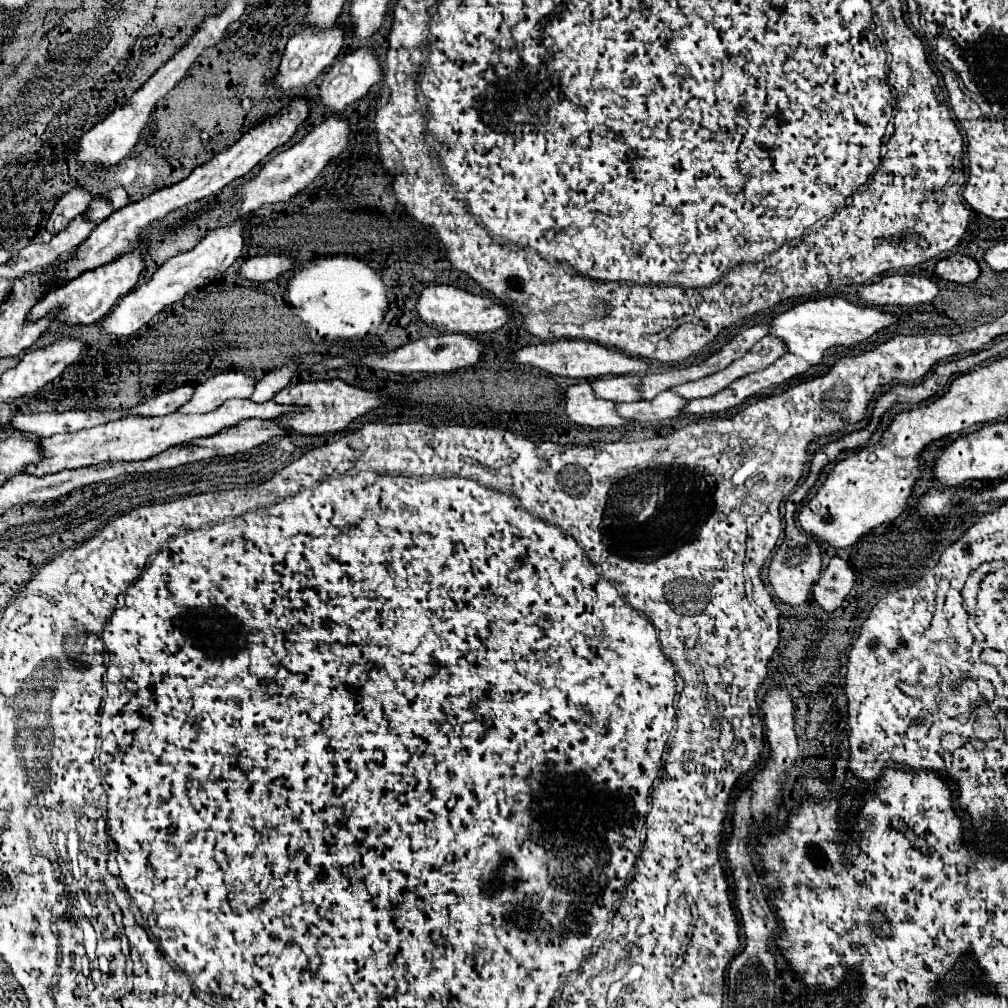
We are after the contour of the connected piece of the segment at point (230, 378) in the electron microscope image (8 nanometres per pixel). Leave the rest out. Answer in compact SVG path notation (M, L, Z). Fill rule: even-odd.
M219 373L215 377L209 377L205 383L197 383L193 399L177 413L209 413L215 411L227 399L249 399L253 395L255 383L257 379L247 373Z

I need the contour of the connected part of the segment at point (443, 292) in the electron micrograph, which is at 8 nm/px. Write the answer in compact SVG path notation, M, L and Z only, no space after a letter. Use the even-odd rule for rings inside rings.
M447 285L427 287L419 297L417 311L419 311L421 321L425 321L427 325L435 325L437 329L443 329L449 333L465 333L465 335L491 333L491 331L501 329L509 321L509 313L501 305L497 305L493 299L477 297L463 289L447 287Z

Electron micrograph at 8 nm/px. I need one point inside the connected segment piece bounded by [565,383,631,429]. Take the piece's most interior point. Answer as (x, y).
(582, 405)

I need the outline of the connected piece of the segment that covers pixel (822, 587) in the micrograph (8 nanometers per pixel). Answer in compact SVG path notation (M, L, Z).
M837 556L831 558L829 567L813 587L813 599L825 609L835 611L851 593L855 583L853 568Z

